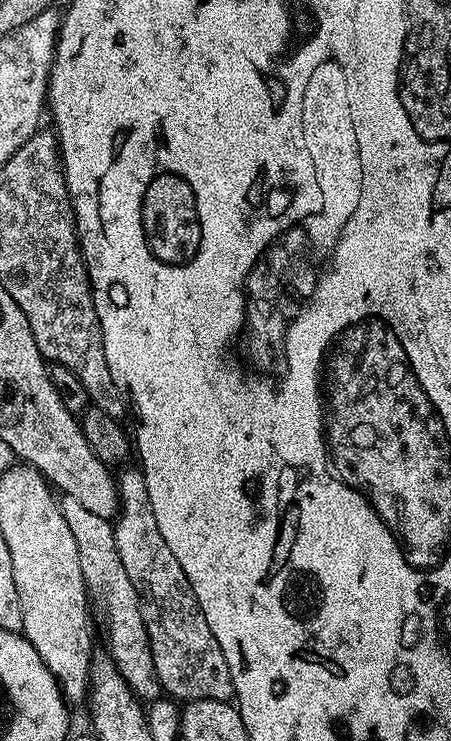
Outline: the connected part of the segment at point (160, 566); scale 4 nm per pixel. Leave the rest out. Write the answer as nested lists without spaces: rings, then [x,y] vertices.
[[[125,467],[124,473],[116,476],[116,489],[120,495],[120,510],[114,520],[118,555],[122,557],[122,567],[134,582],[134,590],[138,590],[138,602],[142,610],[142,618],[146,622],[146,630],[150,638],[150,650],[154,654],[154,670],[158,670],[161,689],[169,697],[180,702],[193,700],[226,700],[231,701],[232,679],[230,666],[226,666],[226,658],[222,654],[222,646],[218,646],[218,638],[214,638],[210,626],[206,626],[206,618],[198,606],[198,598],[194,598],[194,590],[186,578],[186,570],[182,570],[178,558],[166,546],[166,538],[162,538],[162,530],[158,530],[158,522],[154,519],[154,510],[150,510],[150,494],[146,494],[146,478],[139,467]]]

